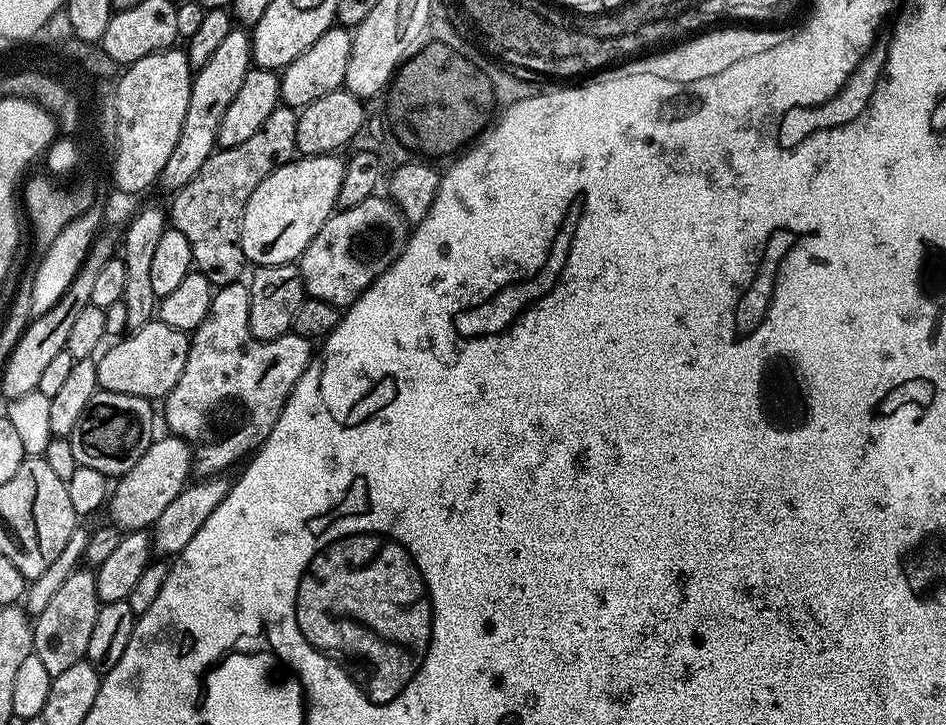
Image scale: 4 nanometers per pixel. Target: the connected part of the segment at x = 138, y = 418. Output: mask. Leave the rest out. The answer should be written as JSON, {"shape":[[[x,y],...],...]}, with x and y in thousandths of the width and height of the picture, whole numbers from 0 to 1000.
{"shape":[[[103,538],[74,603],[80,639],[108,648],[108,654],[116,659],[126,659],[136,651],[163,606],[161,589],[165,579],[167,585],[167,574],[161,570],[161,561],[162,553],[151,546]]]}

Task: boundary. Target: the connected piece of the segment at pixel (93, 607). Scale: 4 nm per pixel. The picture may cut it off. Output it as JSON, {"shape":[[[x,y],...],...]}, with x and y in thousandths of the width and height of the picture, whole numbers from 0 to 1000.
{"shape":[[[81,786],[70,797],[70,803],[66,803],[61,819],[53,825],[49,841],[37,851],[34,862],[36,903],[44,908],[55,934],[66,930],[66,924],[74,924],[74,919],[92,906],[95,874],[99,874],[99,858],[106,846],[106,834],[100,788]]]}

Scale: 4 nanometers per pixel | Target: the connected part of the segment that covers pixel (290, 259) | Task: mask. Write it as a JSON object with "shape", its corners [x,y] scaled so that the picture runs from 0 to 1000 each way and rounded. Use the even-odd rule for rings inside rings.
{"shape":[[[355,212],[317,215],[305,226],[288,233],[282,246],[264,268],[256,295],[254,338],[259,360],[267,366],[308,364],[328,339],[342,308],[356,291],[357,262],[362,262],[365,222]]]}

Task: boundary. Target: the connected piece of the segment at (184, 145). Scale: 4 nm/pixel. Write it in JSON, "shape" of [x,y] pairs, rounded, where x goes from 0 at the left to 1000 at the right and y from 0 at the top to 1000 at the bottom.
{"shape":[[[246,36],[243,47],[233,59],[230,69],[222,79],[218,91],[206,95],[201,124],[201,146],[197,146],[197,163],[192,163],[192,185],[188,185],[188,196],[184,196],[184,208],[175,229],[171,229],[168,258],[179,259],[179,266],[185,268],[229,208],[233,190],[235,163],[239,157],[239,149],[256,124],[256,113],[260,108],[262,95],[267,92],[266,86],[266,52],[257,37]]]}

